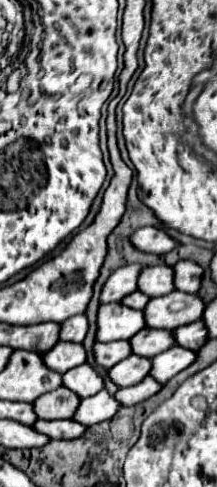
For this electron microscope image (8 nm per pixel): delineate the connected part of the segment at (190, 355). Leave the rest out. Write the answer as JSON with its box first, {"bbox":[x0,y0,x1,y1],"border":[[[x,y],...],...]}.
{"bbox":[149,347,195,385],"border":[[[171,347],[169,351],[163,351],[163,353],[159,353],[153,361],[151,361],[151,371],[149,371],[149,375],[157,381],[157,383],[161,383],[161,385],[165,385],[171,377],[175,377],[181,369],[185,369],[185,367],[189,367],[189,363],[193,363],[193,359],[195,359],[195,353],[193,351],[185,351],[183,347]]]}

